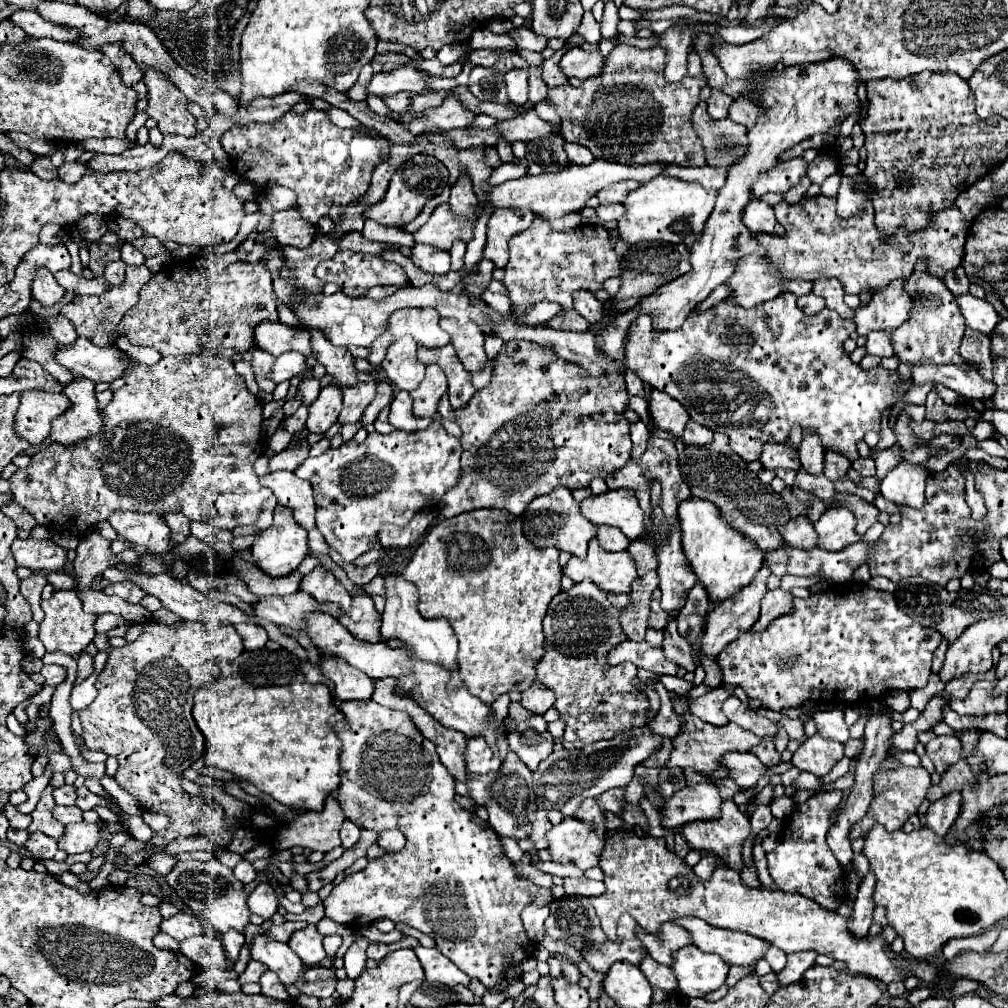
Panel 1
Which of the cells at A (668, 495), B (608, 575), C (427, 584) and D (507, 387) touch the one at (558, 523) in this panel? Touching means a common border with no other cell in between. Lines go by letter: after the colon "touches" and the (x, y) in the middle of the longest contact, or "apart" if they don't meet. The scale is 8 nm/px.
A: apart
B: touches (586, 552)
C: touches (531, 541)
D: touches (543, 495)

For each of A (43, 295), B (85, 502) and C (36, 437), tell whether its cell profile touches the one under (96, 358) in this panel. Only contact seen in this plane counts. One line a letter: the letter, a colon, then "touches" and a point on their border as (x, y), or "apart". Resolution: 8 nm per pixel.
A: apart
B: touches (128, 370)
C: apart

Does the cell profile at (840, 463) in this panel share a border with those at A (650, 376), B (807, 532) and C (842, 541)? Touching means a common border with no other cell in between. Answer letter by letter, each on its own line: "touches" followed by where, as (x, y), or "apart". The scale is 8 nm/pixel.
A: touches (840, 453)
B: apart
C: apart

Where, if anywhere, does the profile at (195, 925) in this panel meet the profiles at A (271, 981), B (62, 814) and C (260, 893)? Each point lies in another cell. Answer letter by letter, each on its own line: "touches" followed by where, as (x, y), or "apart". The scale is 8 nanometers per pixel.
A: apart
B: apart
C: apart

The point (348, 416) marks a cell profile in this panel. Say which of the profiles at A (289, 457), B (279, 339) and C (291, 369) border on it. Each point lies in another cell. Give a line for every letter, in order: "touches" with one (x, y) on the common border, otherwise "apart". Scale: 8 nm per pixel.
A: apart
B: apart
C: apart

